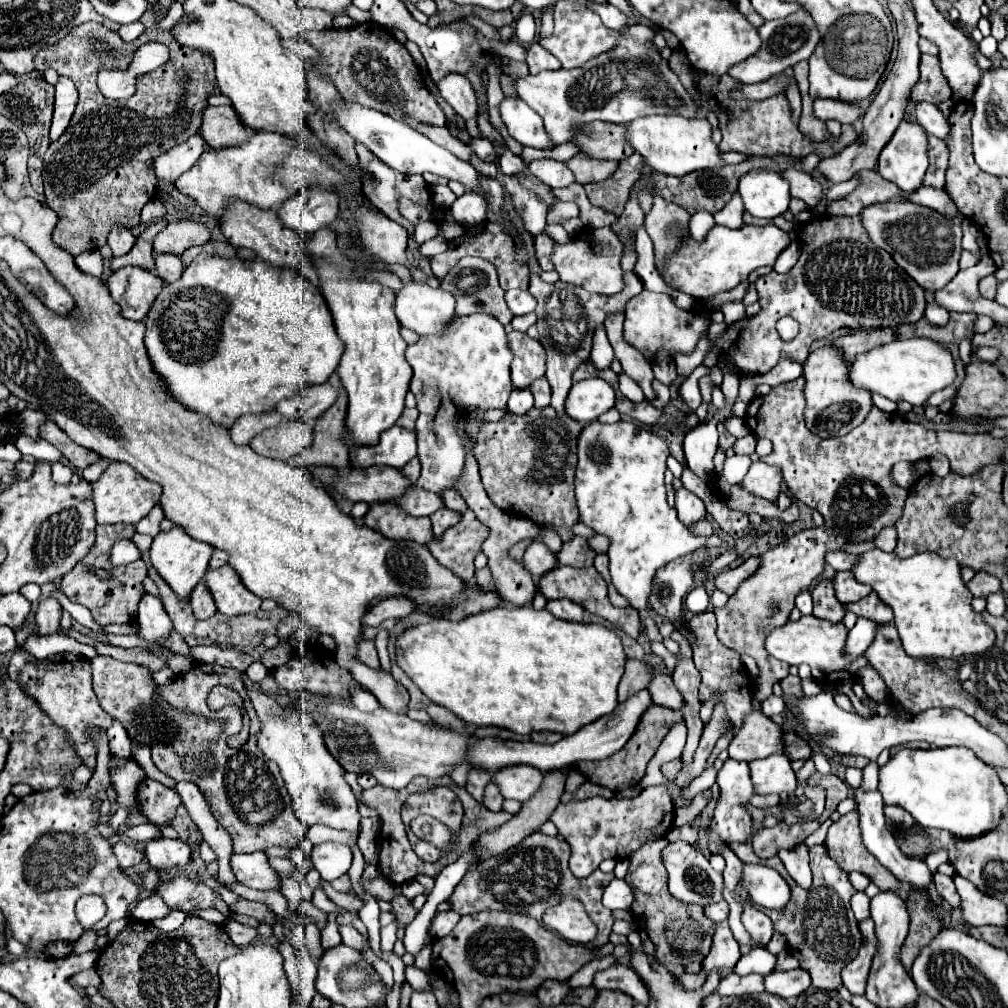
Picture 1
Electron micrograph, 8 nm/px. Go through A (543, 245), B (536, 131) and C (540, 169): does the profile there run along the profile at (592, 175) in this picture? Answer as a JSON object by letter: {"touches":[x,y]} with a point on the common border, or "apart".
{"A":"apart","B":"apart","C":{"touches":[571,171]}}

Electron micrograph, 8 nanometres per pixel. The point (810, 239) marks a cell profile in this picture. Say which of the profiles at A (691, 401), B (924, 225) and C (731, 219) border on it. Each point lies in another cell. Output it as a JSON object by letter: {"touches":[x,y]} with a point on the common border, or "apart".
{"A":{"touches":[691,372]},"B":{"touches":[891,256]},"C":"apart"}

